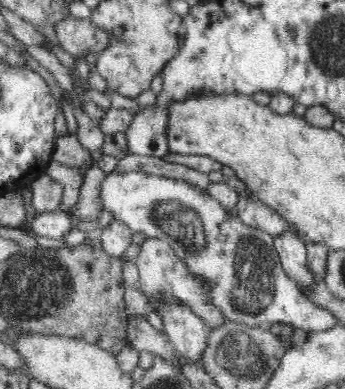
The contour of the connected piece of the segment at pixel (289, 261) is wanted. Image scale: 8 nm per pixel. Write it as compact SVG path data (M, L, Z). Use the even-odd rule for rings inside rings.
M292 232L273 237L273 243L286 274L298 286L299 292L307 298L318 280L316 274L307 266L306 244Z

